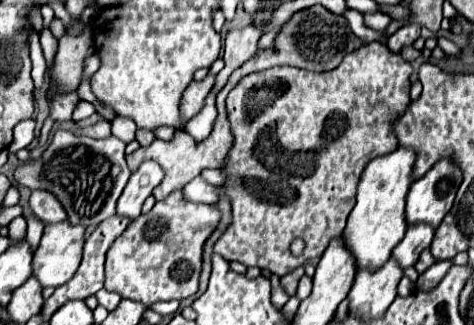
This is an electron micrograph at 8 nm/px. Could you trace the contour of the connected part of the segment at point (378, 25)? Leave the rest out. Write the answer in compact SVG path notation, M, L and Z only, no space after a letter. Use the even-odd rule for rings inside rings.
M381 12L363 14L363 18L365 18L365 26L371 28L371 30L377 30L377 32L383 32L389 26L389 22L391 22L391 18L385 16L385 14L381 14Z

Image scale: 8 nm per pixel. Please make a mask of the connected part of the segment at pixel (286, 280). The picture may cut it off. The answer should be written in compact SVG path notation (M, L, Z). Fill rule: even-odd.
M301 266L301 268L289 272L289 274L285 274L285 276L281 278L281 286L287 290L289 296L295 296L295 292L297 292L297 280L301 280L303 274L305 274L305 270L303 270L303 266Z

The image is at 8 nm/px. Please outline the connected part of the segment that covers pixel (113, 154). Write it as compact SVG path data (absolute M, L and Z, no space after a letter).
M57 130L53 142L41 154L41 160L27 160L15 170L15 180L29 190L47 190L57 196L71 224L97 226L115 214L115 204L131 176L125 162L125 142L111 136L93 140L75 136L69 130Z

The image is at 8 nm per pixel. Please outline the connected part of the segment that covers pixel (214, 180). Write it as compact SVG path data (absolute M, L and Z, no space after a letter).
M221 168L219 170L205 170L203 174L201 174L209 184L213 184L213 186L225 186L225 172L221 172Z

